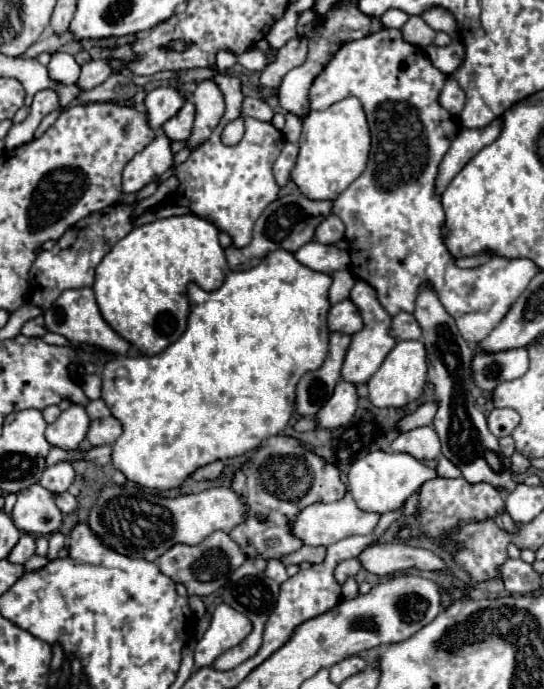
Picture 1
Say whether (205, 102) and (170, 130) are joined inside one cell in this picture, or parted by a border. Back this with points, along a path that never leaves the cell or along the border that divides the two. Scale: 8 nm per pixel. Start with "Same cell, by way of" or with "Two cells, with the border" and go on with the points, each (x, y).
Two cells, with the border (184, 144), (189, 140), (189, 137), (191, 136), (196, 115), (196, 107), (194, 106), (194, 103), (190, 98)

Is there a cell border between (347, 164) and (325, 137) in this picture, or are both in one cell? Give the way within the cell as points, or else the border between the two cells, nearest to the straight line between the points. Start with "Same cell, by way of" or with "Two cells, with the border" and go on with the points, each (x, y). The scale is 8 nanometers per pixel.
Same cell, by way of (332, 145)

